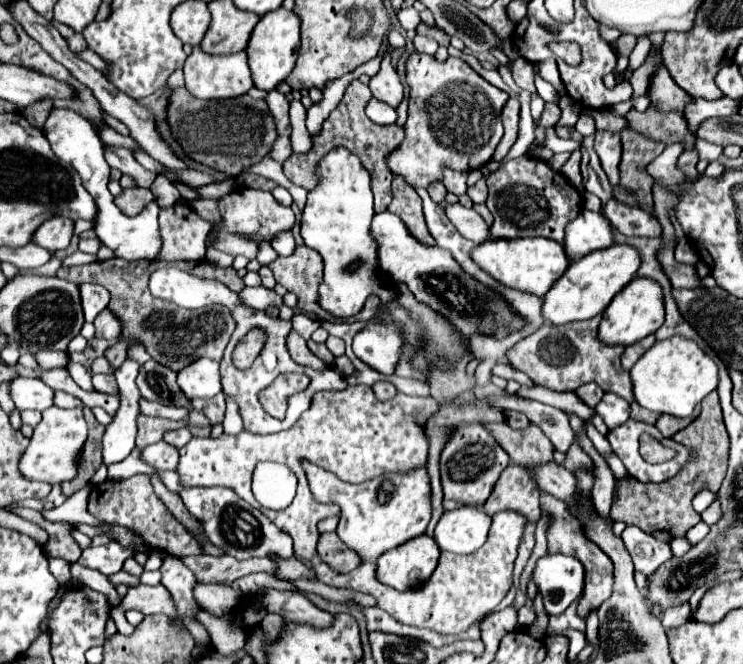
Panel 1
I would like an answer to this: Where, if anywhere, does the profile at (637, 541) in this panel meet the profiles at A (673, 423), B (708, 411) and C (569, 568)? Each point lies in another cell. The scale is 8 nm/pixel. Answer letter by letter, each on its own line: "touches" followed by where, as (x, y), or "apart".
A: apart
B: touches (648, 533)
C: apart

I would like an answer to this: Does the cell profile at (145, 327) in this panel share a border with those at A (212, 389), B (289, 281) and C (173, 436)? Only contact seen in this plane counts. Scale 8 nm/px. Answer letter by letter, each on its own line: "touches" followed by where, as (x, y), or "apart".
A: touches (197, 360)
B: apart
C: apart

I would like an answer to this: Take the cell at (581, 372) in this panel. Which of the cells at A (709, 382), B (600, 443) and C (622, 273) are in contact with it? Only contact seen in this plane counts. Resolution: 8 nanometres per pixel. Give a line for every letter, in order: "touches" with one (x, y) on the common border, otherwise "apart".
A: touches (631, 384)
B: apart
C: touches (572, 322)

